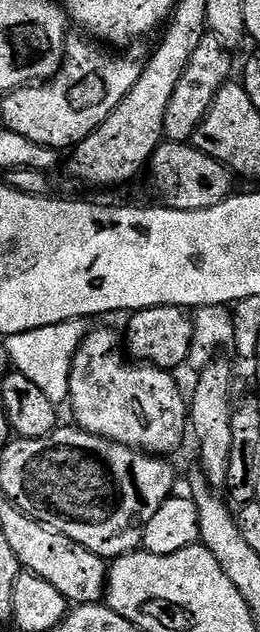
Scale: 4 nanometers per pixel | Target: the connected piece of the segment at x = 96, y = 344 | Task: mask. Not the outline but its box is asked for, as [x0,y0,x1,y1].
[68,328,188,457]

